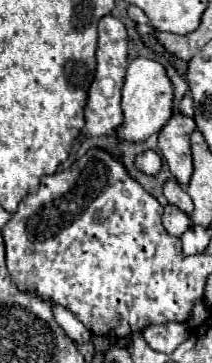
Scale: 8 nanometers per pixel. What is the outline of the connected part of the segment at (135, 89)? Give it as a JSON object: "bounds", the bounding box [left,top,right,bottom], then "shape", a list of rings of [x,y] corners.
{"bounds":[117,57,173,141],"shape":[[[135,57],[129,63],[123,85],[123,125],[117,135],[127,141],[145,141],[149,135],[161,131],[173,115],[173,83],[159,61],[147,57]]]}

